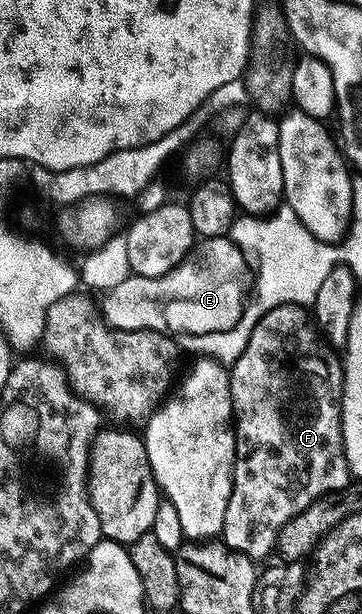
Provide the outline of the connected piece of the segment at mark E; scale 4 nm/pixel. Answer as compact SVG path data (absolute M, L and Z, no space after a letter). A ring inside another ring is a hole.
M229 237L205 240L204 246L202 252L160 277L130 273L127 279L119 278L112 290L101 296L102 303L100 299L100 315L106 326L116 331L161 331L178 337L235 327L252 291L251 260Z

